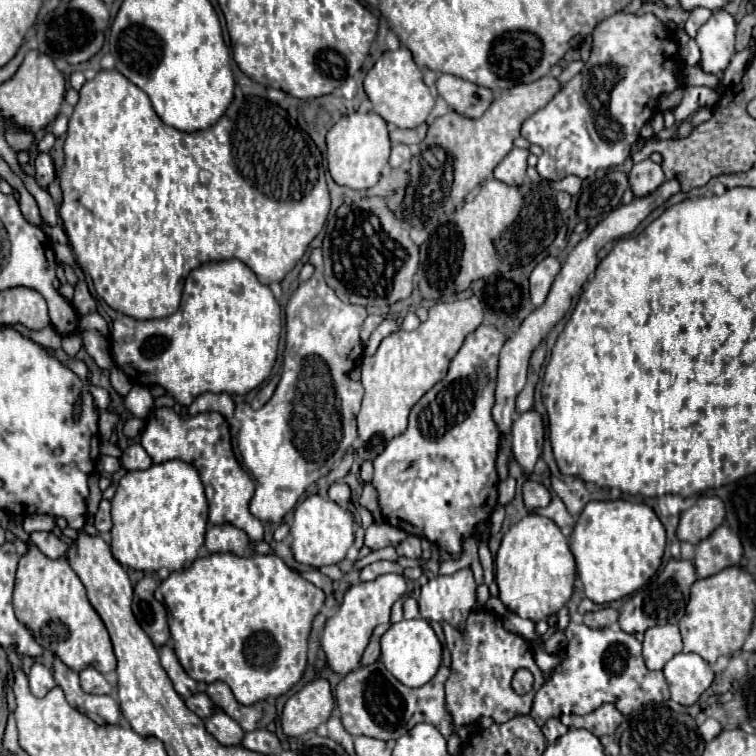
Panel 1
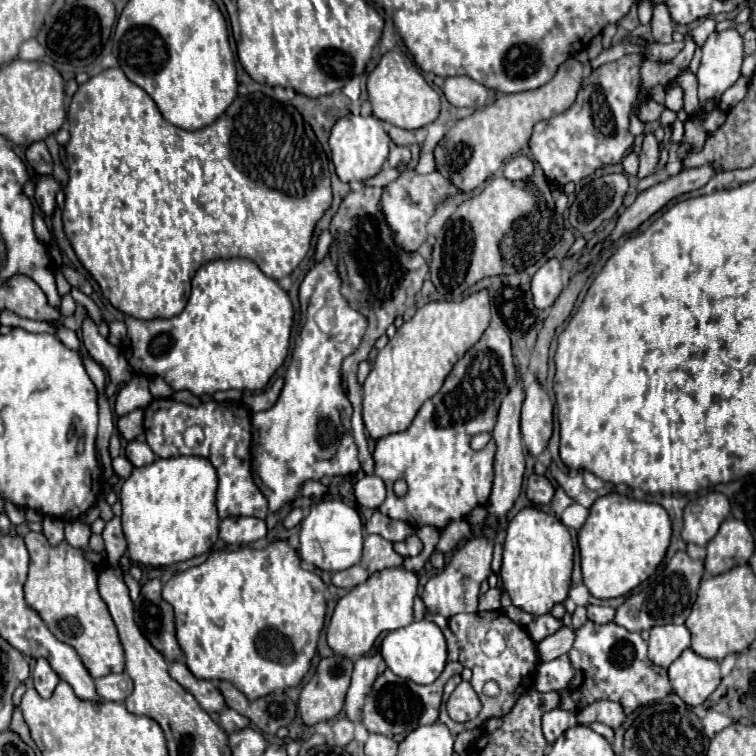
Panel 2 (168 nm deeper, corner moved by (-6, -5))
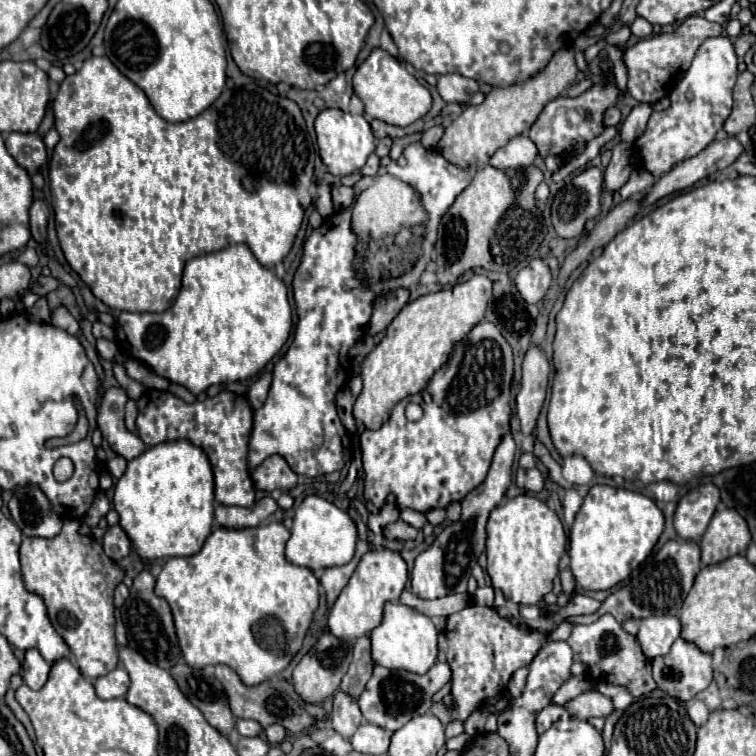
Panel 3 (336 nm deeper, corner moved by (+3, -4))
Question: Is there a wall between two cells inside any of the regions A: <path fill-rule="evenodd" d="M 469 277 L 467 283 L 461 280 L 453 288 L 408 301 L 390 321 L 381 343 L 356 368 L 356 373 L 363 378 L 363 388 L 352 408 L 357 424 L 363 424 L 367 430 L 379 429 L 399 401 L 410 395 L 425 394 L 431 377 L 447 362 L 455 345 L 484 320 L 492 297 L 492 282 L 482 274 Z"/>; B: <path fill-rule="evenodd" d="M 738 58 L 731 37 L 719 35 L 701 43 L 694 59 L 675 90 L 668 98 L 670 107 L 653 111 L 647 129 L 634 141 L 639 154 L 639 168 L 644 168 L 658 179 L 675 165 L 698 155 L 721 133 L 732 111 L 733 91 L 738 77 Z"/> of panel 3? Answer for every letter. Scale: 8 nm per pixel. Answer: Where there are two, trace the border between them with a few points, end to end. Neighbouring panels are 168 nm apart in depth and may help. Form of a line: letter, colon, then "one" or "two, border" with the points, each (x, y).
A: one
B: one

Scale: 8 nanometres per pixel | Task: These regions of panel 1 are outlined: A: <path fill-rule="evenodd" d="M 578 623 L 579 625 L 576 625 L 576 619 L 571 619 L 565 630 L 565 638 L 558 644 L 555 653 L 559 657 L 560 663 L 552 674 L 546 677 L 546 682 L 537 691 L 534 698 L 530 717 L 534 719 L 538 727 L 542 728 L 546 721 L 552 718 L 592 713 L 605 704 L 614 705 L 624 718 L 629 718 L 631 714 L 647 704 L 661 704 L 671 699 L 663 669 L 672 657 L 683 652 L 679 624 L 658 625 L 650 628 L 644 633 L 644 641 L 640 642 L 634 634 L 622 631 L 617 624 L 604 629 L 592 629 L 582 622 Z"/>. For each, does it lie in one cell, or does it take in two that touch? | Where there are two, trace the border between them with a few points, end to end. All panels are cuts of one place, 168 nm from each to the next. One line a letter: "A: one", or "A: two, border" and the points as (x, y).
A: two, border (642, 642), (644, 664), (649, 669), (662, 671)

